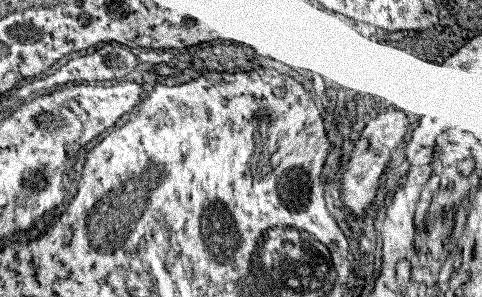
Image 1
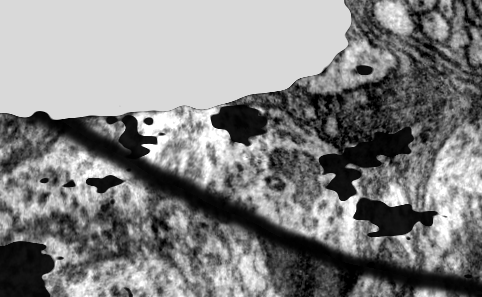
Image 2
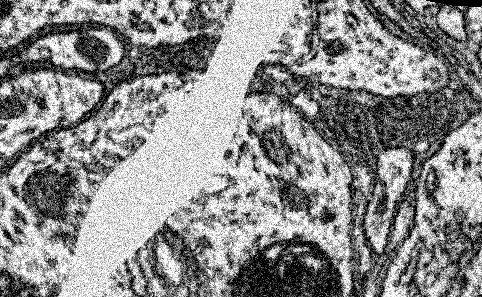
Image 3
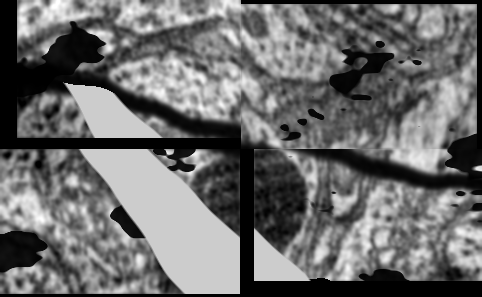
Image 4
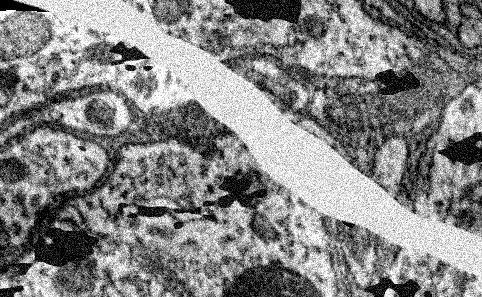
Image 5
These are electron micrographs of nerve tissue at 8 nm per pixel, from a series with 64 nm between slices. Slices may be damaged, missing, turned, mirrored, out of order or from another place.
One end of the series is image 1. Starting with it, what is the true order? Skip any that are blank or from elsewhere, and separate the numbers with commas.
1, 3, 5, 4, 2

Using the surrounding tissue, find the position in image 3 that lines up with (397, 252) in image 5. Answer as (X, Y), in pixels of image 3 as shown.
(411, 229)

